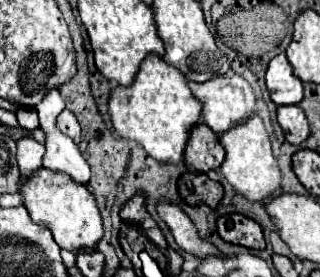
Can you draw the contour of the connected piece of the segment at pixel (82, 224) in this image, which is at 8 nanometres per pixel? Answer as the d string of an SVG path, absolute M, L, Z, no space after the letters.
M39 167L29 177L21 177L19 195L23 197L23 205L29 211L31 219L35 223L45 225L53 233L61 249L67 249L67 251L95 249L97 241L103 237L101 215L99 215L99 209L95 207L93 195L85 185L77 181L69 181L65 173Z

